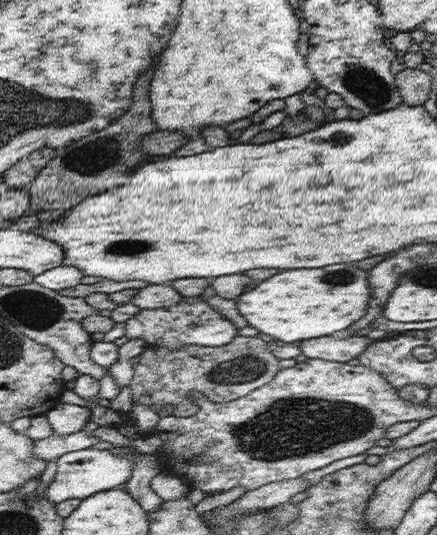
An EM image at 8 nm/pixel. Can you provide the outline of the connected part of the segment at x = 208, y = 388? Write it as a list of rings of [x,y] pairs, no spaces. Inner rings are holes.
[[[236,335],[232,342],[221,347],[184,345],[171,349],[151,345],[144,349],[139,356],[140,361],[133,366],[134,374],[129,384],[134,402],[149,406],[158,414],[163,406],[172,405],[173,413],[179,417],[194,416],[199,411],[198,405],[187,397],[188,392],[192,392],[192,390],[205,394],[212,402],[230,402],[268,384],[281,369],[278,363],[279,358],[269,349],[269,343],[258,337],[241,335]]]

